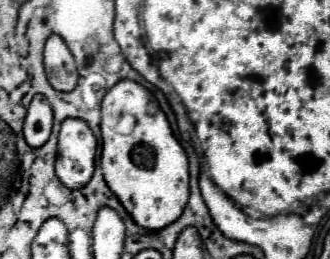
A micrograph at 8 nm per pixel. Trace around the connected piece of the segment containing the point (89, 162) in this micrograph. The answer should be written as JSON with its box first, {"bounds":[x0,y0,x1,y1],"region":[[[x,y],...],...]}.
{"bounds":[55,118,97,190],"region":[[[65,118],[59,130],[55,172],[59,180],[75,190],[83,188],[95,170],[97,138],[81,118]]]}

